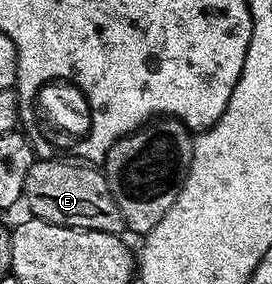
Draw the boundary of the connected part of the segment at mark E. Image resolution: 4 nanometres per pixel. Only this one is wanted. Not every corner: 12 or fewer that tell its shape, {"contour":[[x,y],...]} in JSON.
{"contour":[[33,161],[28,213],[120,235],[123,212],[96,165]]}

